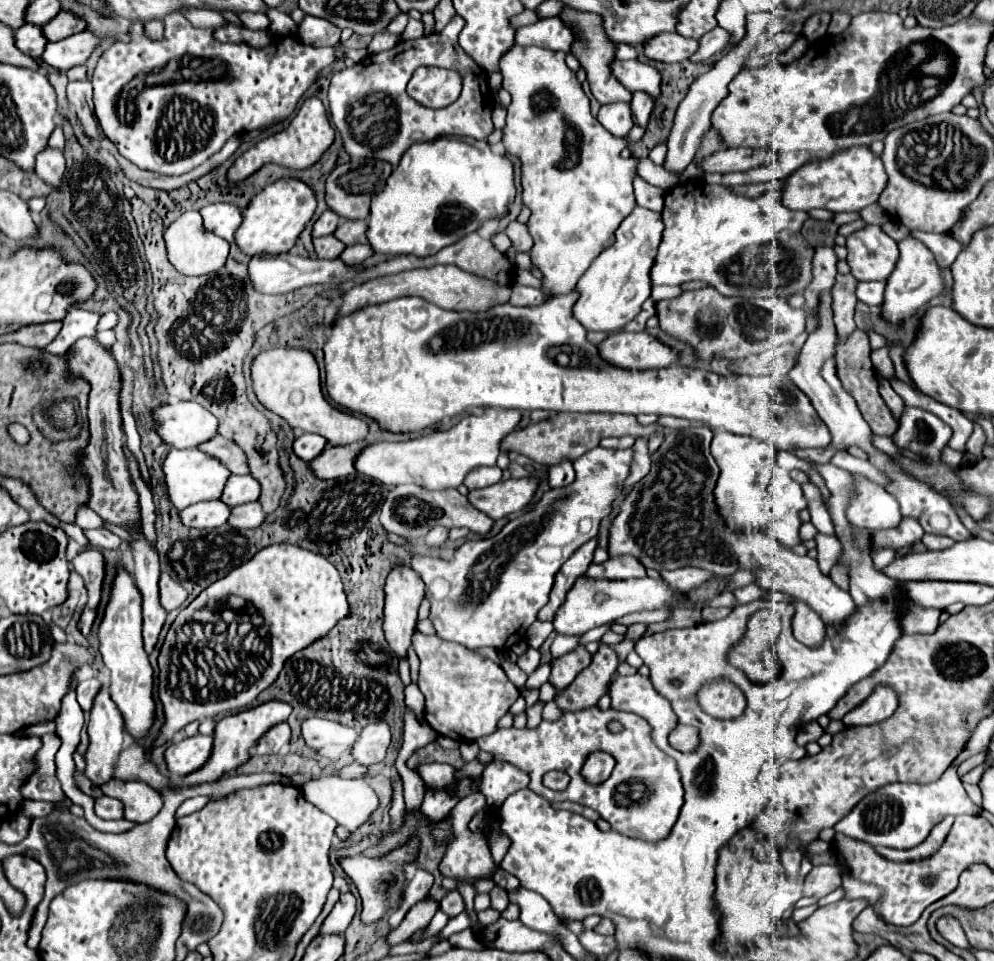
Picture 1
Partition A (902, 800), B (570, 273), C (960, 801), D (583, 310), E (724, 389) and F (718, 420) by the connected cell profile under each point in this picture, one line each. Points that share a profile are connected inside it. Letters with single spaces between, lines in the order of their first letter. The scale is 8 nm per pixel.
A C
B
D
E F

